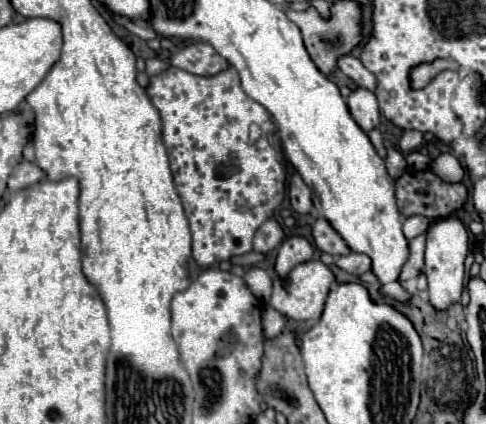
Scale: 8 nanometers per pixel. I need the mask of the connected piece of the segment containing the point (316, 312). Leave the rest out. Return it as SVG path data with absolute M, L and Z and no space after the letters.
M305 261L303 265L297 265L287 275L287 279L273 277L273 295L271 295L269 303L289 319L297 319L297 321L313 319L313 321L317 321L323 313L325 299L327 299L327 293L329 293L329 287L333 281L335 281L335 275L327 265L323 265L321 261Z

